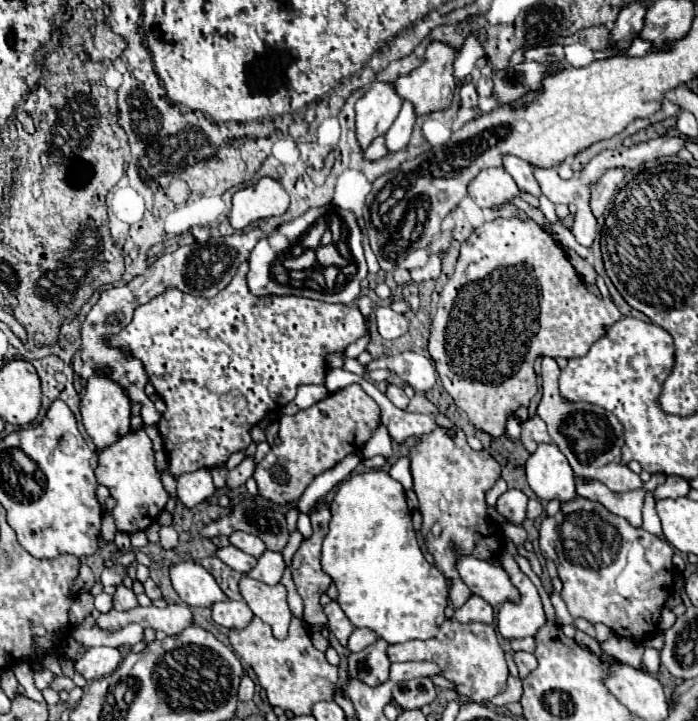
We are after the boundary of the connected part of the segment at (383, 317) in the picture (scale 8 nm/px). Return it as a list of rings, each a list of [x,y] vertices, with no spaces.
[[[379,307],[377,309],[377,329],[383,339],[397,339],[407,333],[409,319],[405,315],[395,313],[391,307]]]

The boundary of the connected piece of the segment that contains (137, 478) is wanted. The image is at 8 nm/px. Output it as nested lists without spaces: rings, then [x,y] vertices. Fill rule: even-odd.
[[[143,429],[131,431],[129,435],[121,437],[115,445],[107,447],[105,451],[99,451],[99,467],[95,475],[97,483],[105,485],[117,501],[113,515],[117,521],[117,529],[123,533],[135,533],[147,529],[153,521],[157,521],[159,513],[163,511],[169,499],[161,485],[161,477],[155,469],[151,439],[145,435]]]

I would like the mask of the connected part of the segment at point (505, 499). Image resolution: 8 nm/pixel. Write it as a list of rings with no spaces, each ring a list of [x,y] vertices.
[[[509,489],[497,501],[497,511],[503,517],[507,517],[511,523],[517,523],[517,525],[523,523],[525,509],[527,509],[527,495],[517,489]]]

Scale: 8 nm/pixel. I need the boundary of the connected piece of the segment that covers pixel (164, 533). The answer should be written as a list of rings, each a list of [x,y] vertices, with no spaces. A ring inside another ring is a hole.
[[[161,525],[161,529],[159,529],[159,545],[163,549],[175,549],[177,547],[177,531],[173,527]]]

